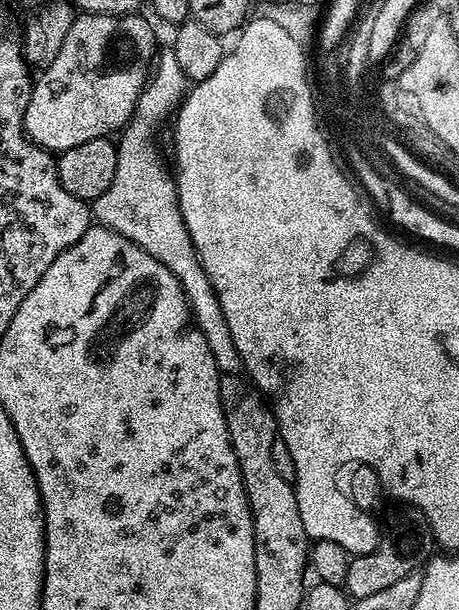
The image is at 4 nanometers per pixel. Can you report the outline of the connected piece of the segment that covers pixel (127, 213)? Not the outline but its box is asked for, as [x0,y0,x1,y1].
[90,47,242,374]

